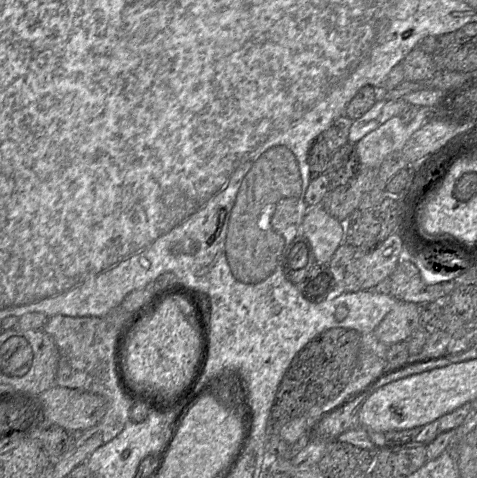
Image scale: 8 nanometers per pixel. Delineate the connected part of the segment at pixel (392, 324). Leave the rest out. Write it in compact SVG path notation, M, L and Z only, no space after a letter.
M397 301L373 333L380 342L392 345L407 340L419 327L421 319L418 305L413 302Z

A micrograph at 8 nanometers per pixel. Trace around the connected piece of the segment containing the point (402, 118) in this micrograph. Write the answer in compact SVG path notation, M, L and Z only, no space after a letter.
M378 99L363 116L352 120L348 135L348 143L355 144L361 168L378 169L389 154L402 151L410 137L434 114L435 109L410 105L403 99Z

